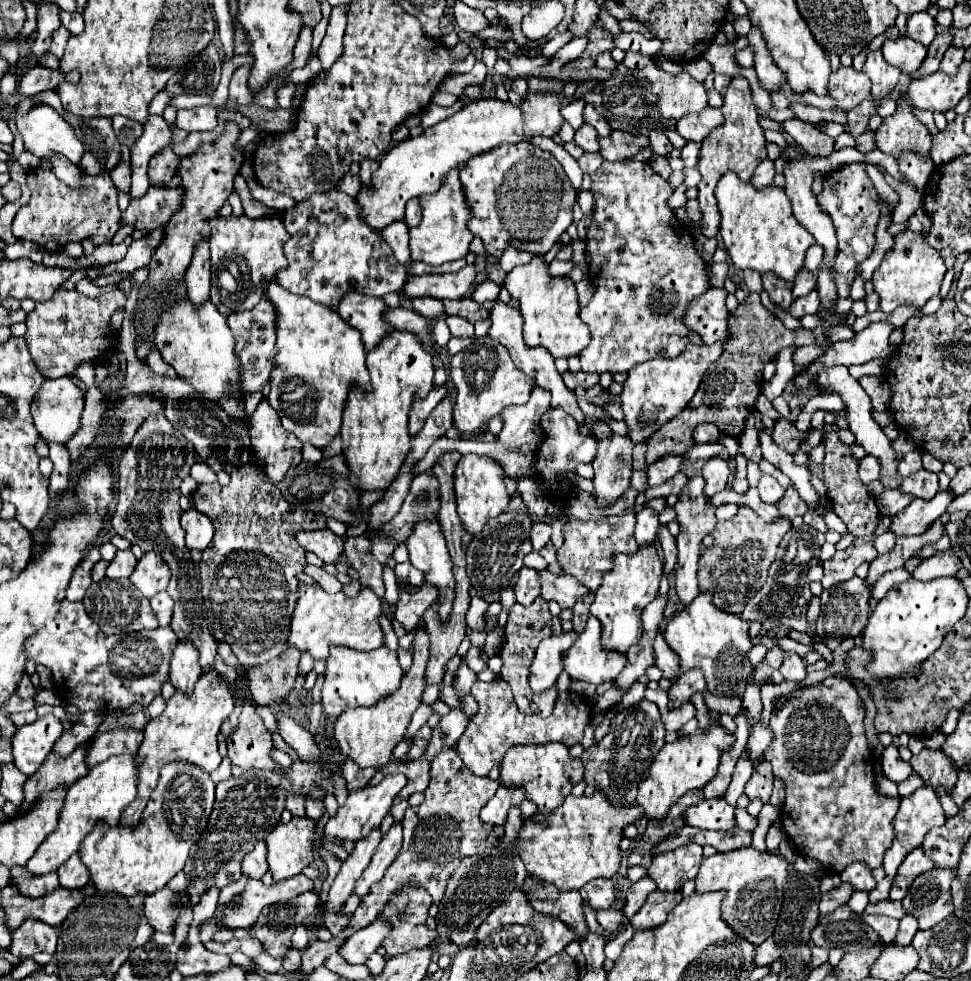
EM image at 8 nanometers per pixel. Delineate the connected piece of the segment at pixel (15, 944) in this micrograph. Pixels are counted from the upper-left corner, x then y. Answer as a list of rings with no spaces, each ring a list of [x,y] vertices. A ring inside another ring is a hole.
[[[28,919],[12,933],[12,943],[8,951],[24,959],[40,951],[54,955],[56,941],[58,941],[58,931],[54,927],[44,925],[42,921],[36,921],[36,919]]]

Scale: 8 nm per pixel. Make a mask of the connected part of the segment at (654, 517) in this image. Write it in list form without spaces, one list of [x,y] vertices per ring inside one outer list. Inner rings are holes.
[[[642,507],[638,513],[636,513],[636,541],[638,545],[654,545],[656,543],[656,533],[658,533],[658,527],[660,527],[660,521],[658,521],[658,513],[650,507]]]

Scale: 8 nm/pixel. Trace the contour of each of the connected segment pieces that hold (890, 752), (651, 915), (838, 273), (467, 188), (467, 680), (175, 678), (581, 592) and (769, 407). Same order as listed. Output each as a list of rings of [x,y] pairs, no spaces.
[[[888,745],[884,749],[884,753],[882,753],[882,769],[884,769],[884,775],[894,783],[906,781],[908,775],[912,773],[912,767],[900,759],[896,745]]]
[[[676,891],[676,893],[650,893],[646,903],[640,907],[640,911],[632,917],[632,927],[634,931],[644,931],[644,929],[654,929],[654,927],[660,927],[668,913],[682,901],[682,893]]]
[[[850,163],[838,171],[832,171],[824,179],[824,191],[818,197],[824,213],[830,215],[836,239],[838,239],[838,255],[834,261],[834,283],[838,297],[850,297],[850,285],[856,277],[856,267],[872,253],[876,245],[876,223],[878,223],[878,195],[864,171],[862,163]]]
[[[528,141],[520,145],[500,145],[500,149],[492,149],[492,153],[472,157],[460,171],[460,183],[472,213],[468,229],[484,241],[486,253],[496,259],[500,259],[510,245],[534,255],[544,255],[572,223],[576,189],[554,155]]]
[[[462,661],[460,669],[458,669],[456,677],[454,677],[454,681],[456,681],[456,687],[454,687],[454,689],[456,689],[460,695],[466,695],[466,693],[470,693],[470,685],[474,685],[476,679],[478,679],[476,673],[474,673],[472,669],[468,669],[466,663]]]
[[[178,641],[170,665],[170,683],[180,693],[190,693],[200,677],[198,653],[190,641]]]
[[[550,571],[540,573],[540,585],[542,599],[556,601],[562,609],[572,609],[580,597],[590,593],[590,589],[580,585],[580,581],[576,581],[572,575],[554,575]]]
[[[760,395],[758,397],[758,401],[756,401],[756,409],[762,413],[762,415],[766,415],[766,417],[770,417],[770,419],[778,419],[778,411],[774,409],[774,405],[764,397],[764,395]]]

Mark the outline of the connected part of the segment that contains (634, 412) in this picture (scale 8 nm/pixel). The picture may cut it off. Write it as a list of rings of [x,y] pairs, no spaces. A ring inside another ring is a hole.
[[[690,343],[686,351],[676,359],[652,359],[644,365],[636,365],[636,369],[628,373],[630,383],[626,381],[624,391],[620,395],[624,423],[628,427],[628,437],[634,443],[644,443],[664,423],[676,417],[678,411],[682,411],[688,405],[688,401],[694,397],[704,373],[720,357],[720,353],[722,353],[720,343],[702,345],[702,347],[696,347]]]

